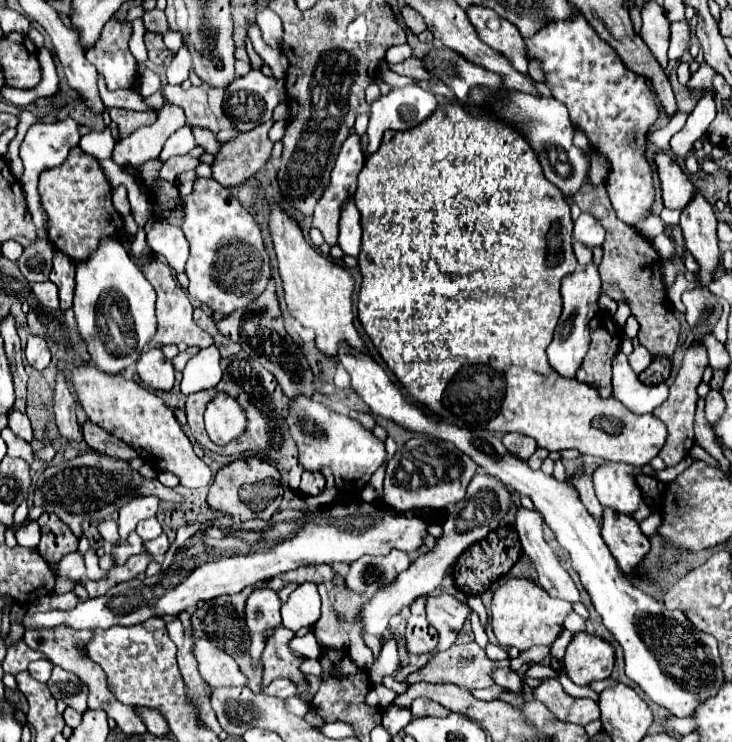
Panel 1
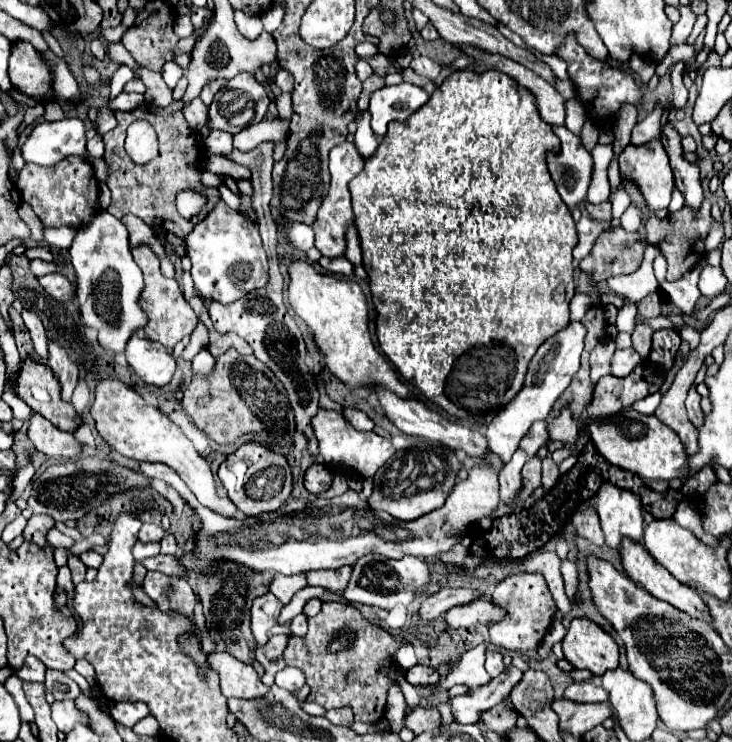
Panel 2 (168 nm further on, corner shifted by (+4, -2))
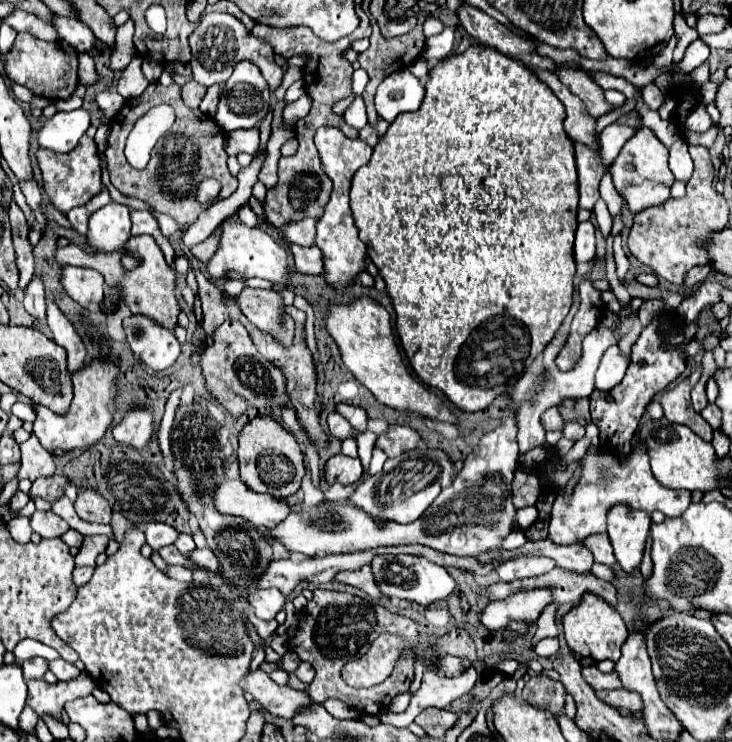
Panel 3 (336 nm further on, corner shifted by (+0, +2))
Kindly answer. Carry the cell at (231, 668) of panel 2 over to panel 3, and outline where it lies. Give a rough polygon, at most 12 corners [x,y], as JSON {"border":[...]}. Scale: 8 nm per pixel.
{"border":[[249,671],[241,689],[267,713],[289,719],[309,695]]}

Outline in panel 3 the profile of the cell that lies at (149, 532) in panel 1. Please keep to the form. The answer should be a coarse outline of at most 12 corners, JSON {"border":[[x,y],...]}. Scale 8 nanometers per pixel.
{"border":[[147,523],[147,543],[157,551],[177,539],[165,523]]}

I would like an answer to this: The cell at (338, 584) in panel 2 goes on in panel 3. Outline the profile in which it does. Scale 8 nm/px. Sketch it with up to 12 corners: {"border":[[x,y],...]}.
{"border":[[369,565],[357,571],[339,571],[333,581],[353,585],[377,599]]}

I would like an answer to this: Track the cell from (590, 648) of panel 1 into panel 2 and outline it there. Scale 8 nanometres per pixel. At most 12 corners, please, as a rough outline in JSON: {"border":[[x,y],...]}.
{"border":[[587,617],[571,621],[563,653],[575,669],[603,675],[617,643]]}

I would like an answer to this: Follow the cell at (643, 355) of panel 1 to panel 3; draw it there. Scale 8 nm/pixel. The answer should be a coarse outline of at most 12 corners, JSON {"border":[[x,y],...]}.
{"border":[[609,347],[599,363],[595,387],[611,391],[623,379],[629,357]]}

